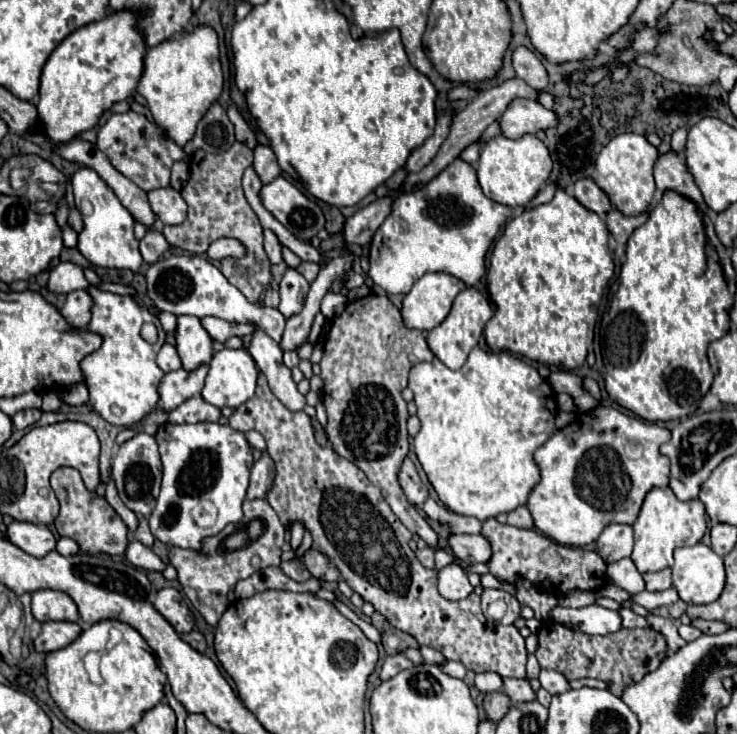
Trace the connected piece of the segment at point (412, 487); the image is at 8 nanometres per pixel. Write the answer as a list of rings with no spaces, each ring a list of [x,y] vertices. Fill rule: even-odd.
[[[405,457],[401,469],[399,469],[399,485],[405,493],[405,497],[413,503],[413,505],[423,505],[425,499],[427,499],[427,489],[423,487],[421,479],[419,479],[419,473],[413,465],[413,461],[409,457]]]

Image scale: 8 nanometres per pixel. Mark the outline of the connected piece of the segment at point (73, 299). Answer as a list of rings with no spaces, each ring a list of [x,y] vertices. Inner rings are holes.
[[[83,289],[71,291],[61,309],[61,315],[69,321],[69,325],[83,329],[91,321],[91,307],[93,307],[93,299],[87,291],[83,291]]]

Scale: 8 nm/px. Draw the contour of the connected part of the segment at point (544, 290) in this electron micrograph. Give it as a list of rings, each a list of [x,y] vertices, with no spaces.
[[[557,189],[549,203],[513,217],[493,247],[487,271],[487,291],[495,303],[495,315],[485,325],[487,345],[493,351],[509,351],[545,365],[565,369],[581,367],[593,343],[603,289],[613,277],[613,259],[607,241],[609,231],[605,221],[593,211],[587,211],[575,197],[567,195],[565,189]]]

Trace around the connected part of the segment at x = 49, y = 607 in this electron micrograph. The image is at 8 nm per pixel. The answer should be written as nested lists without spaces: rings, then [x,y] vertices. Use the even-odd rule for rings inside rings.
[[[53,589],[35,591],[31,599],[31,609],[33,609],[33,617],[41,623],[45,621],[75,623],[79,619],[75,601],[63,591],[53,591]]]

